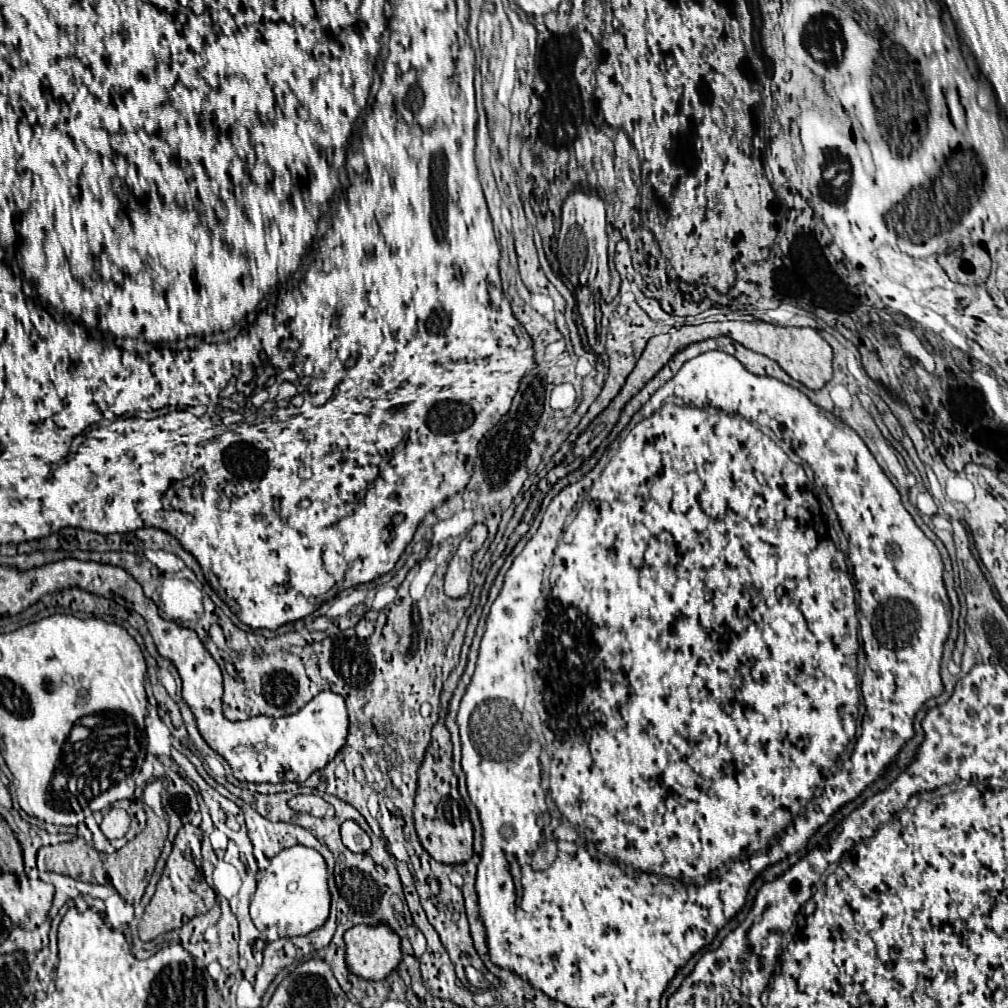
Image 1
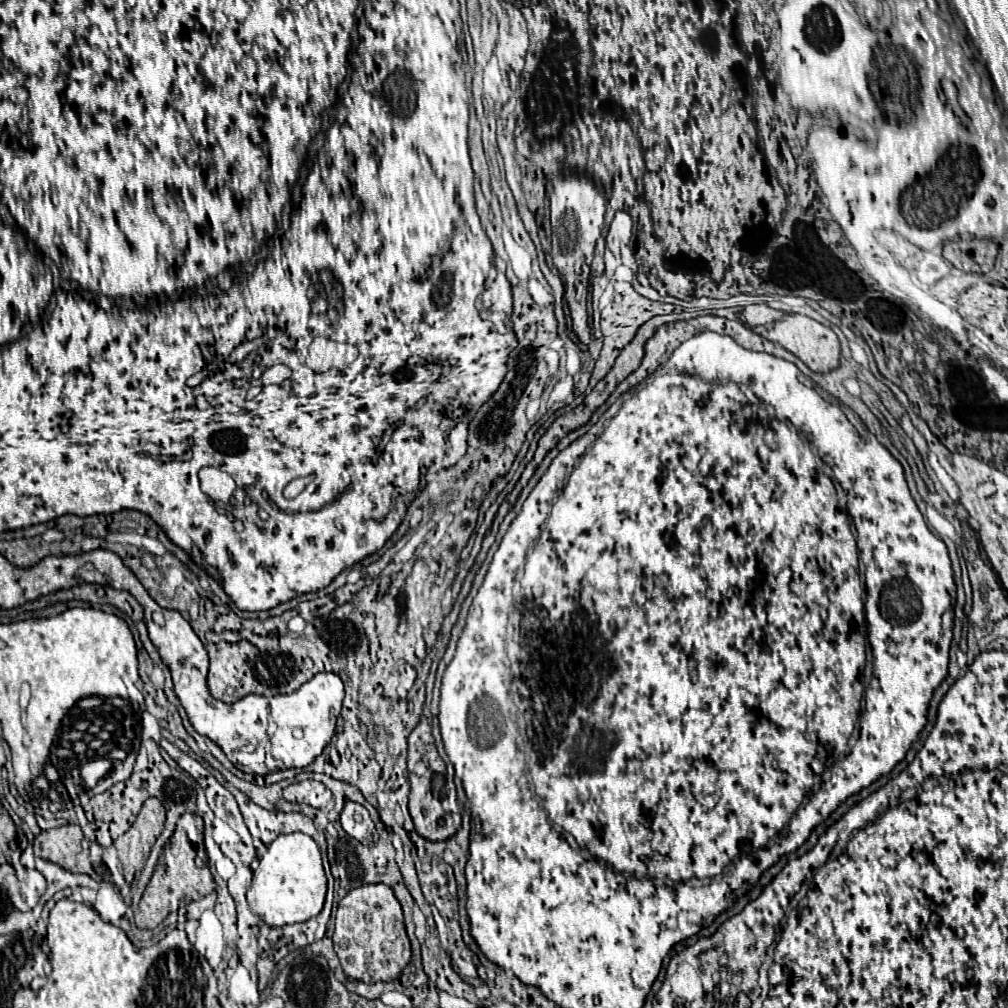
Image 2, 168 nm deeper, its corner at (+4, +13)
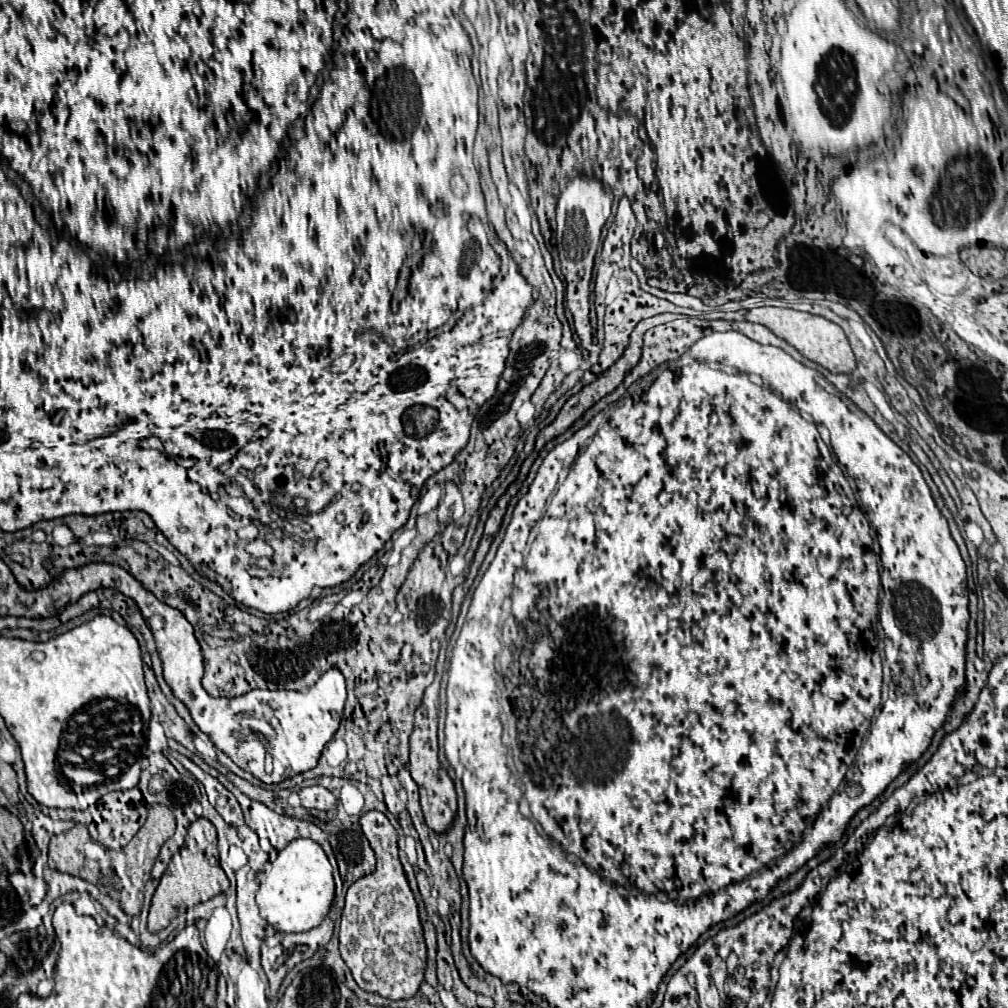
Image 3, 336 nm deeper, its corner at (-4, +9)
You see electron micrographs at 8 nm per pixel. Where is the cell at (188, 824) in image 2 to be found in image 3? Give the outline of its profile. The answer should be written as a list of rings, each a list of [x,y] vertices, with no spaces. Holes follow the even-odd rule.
[[[200,817],[196,821],[190,824],[185,838],[184,847],[170,859],[168,863],[168,869],[164,871],[162,875],[162,881],[152,897],[152,905],[150,905],[150,915],[148,915],[148,931],[150,933],[158,933],[162,929],[166,929],[170,925],[170,921],[180,913],[180,909],[186,909],[190,903],[196,905],[196,903],[202,903],[202,901],[208,901],[212,899],[214,895],[218,893],[224,893],[230,889],[230,882],[218,863],[218,841],[217,832],[214,825],[206,818]]]

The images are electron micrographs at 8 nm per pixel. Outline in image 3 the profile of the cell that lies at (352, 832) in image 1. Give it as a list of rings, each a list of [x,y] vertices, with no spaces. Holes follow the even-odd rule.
[[[380,811],[364,813],[360,825],[376,853],[376,871],[354,881],[346,893],[340,923],[340,953],[360,989],[378,993],[390,1001],[410,999],[424,981],[426,943],[416,901],[398,859],[398,833]]]

